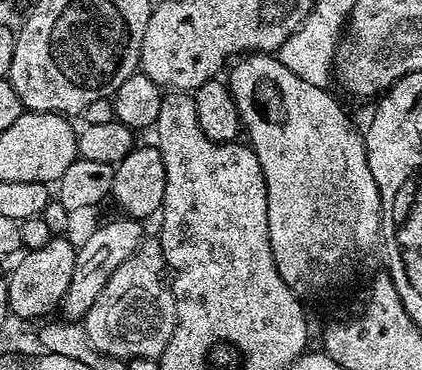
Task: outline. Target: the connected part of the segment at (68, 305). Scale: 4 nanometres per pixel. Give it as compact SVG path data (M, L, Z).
M131 218L119 219L112 220L109 224L101 223L94 230L91 239L76 249L74 274L70 282L70 290L64 297L62 305L62 312L65 312L63 315L69 321L83 321L90 306L94 306L94 298L98 298L98 294L102 294L102 286L106 286L110 274L114 274L114 270L118 270L118 266L122 266L122 262L126 262L126 258L130 258L130 254L134 254L140 241L145 239L145 225L141 221Z

